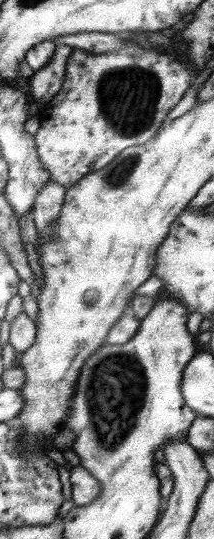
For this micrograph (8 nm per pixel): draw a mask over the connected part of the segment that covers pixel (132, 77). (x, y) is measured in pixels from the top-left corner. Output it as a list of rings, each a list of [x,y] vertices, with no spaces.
[[[138,40],[103,54],[73,49],[65,65],[61,89],[39,112],[41,124],[34,136],[39,160],[49,171],[51,181],[68,190],[85,175],[107,166],[121,151],[145,144],[161,130],[169,111],[183,98],[197,76],[195,65],[185,58],[165,54],[155,46],[138,43]]]

